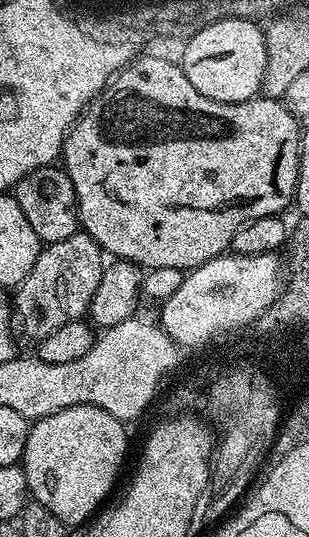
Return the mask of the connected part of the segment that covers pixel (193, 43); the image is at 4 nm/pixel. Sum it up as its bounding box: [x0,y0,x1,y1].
[180,18,266,104]

